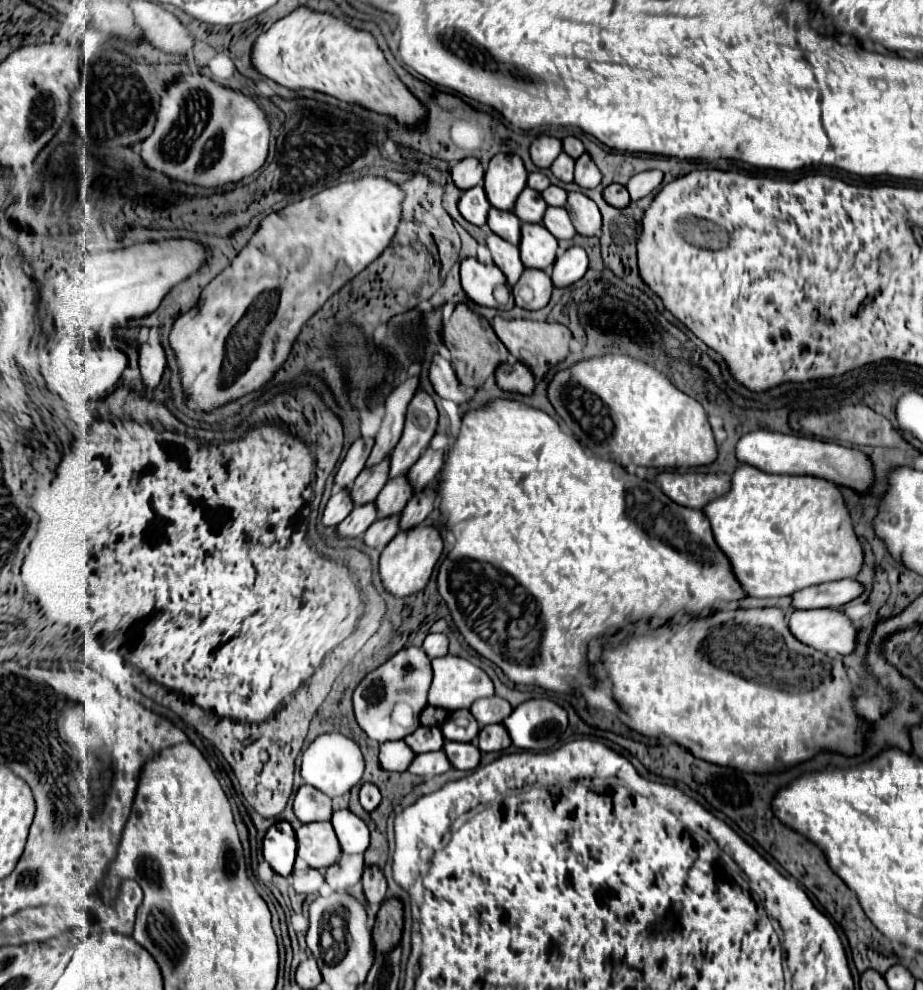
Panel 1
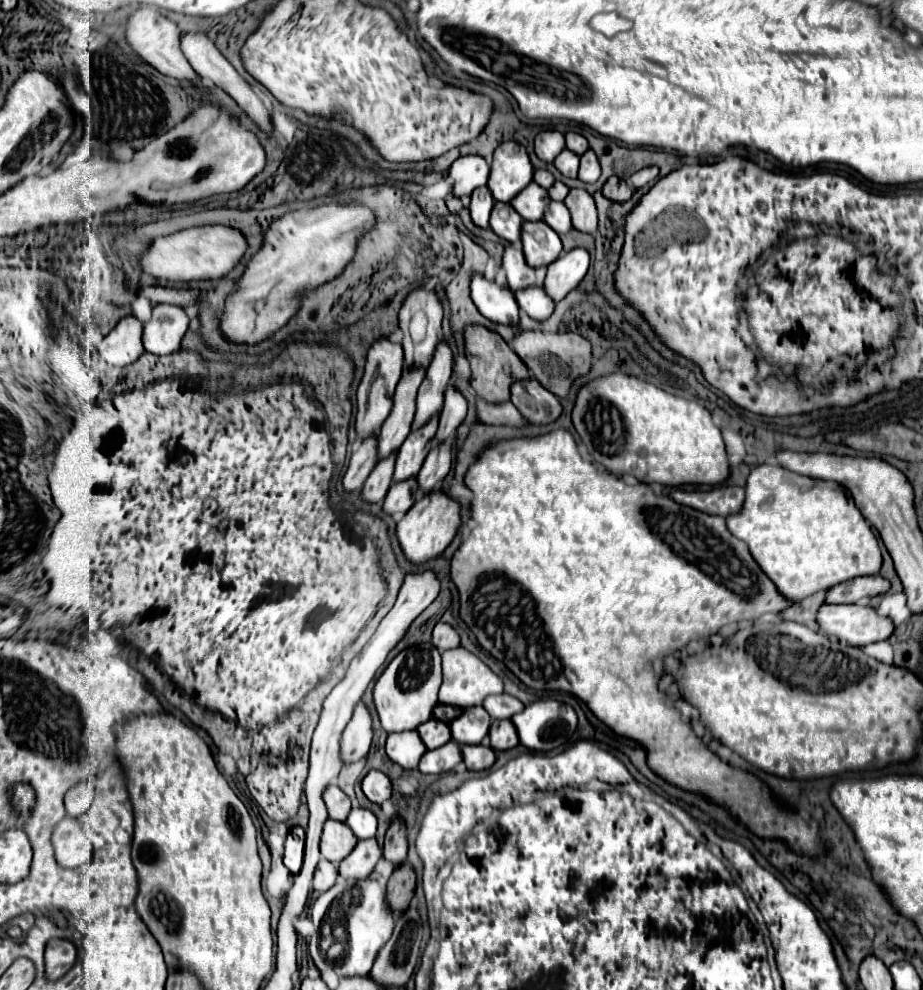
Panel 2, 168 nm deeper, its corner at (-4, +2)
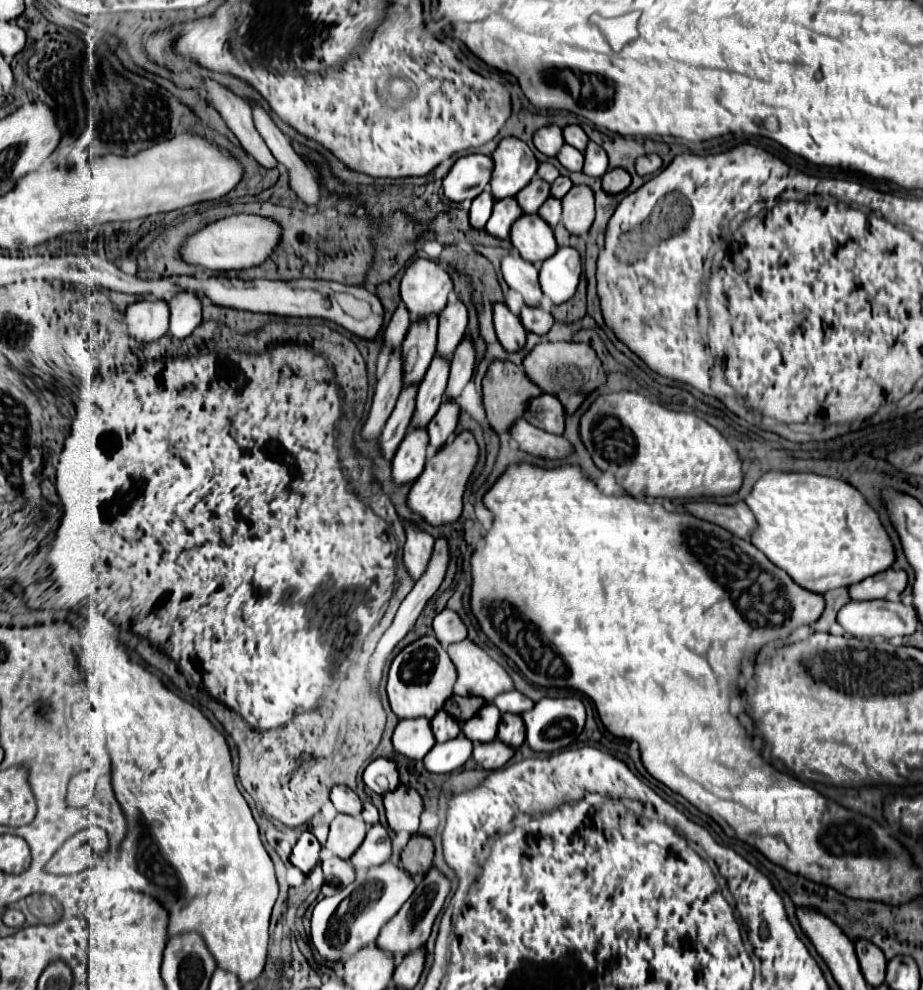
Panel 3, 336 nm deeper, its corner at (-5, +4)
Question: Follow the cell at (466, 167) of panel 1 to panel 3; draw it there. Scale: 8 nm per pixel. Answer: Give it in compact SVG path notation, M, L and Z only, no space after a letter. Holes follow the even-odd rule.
M465 155L455 161L447 177L443 179L445 197L451 201L475 199L491 181L493 159L487 155Z

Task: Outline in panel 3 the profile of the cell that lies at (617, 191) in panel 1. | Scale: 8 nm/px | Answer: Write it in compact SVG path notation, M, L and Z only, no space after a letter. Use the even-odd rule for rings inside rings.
M609 169L603 175L603 191L617 195L631 185L631 175L625 169Z

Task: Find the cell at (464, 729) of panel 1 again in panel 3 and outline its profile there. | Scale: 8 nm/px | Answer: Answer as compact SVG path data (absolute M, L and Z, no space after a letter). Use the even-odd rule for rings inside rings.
M483 705L467 723L461 725L461 733L473 743L487 743L495 739L495 731L499 725L501 713L495 705Z

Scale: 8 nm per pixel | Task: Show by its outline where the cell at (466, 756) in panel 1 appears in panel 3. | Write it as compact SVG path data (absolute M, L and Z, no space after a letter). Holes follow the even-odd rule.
M499 739L473 745L473 759L477 767L483 767L487 771L501 769L511 757L513 757L513 749L507 747L505 743L499 743Z

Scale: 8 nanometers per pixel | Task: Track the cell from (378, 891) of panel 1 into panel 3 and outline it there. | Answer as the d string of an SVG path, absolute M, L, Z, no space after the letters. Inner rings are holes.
M399 785L393 793L383 797L389 827L395 833L405 831L407 835L415 835L419 827L419 815L423 811L423 801L413 789L405 789Z

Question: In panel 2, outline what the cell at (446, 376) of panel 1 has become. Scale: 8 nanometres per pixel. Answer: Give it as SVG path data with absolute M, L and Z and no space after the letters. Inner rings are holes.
M478 399L478 417L488 425L504 425L504 427L526 427L526 419L518 413L518 409L508 401L500 405L488 405Z

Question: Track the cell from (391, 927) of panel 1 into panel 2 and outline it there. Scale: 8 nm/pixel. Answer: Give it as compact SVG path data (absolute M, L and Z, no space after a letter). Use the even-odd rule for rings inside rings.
M402 863L394 869L390 881L388 881L388 903L394 911L406 911L410 905L410 899L416 889L416 871Z

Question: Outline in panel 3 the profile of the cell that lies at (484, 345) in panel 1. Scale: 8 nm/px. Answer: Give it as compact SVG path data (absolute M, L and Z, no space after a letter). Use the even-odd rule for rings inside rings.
M493 361L483 377L483 403L485 403L485 411L487 411L487 419L491 423L491 427L501 435L505 433L511 423L515 419L519 419L523 415L523 405L527 399L541 395L543 391L525 375L525 371L521 367L517 367L515 363L509 361Z

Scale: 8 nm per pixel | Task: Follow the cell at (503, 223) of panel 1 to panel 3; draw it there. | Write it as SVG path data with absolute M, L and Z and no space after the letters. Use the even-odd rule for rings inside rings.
M499 199L493 207L493 215L487 221L487 231L497 239L509 239L511 225L523 215L519 203L515 199Z

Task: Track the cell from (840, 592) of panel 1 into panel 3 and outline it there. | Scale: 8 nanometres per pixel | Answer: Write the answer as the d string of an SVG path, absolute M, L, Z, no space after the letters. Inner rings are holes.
M887 569L873 577L867 577L849 587L849 597L853 601L865 599L887 599L899 595L907 585L907 573L899 569Z

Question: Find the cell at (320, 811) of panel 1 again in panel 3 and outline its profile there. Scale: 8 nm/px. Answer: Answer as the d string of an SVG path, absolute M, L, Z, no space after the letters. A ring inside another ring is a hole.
M335 785L331 789L331 803L335 805L335 809L339 813L345 813L345 815L353 815L353 817L359 817L361 813L361 799L357 797L357 793L345 785Z

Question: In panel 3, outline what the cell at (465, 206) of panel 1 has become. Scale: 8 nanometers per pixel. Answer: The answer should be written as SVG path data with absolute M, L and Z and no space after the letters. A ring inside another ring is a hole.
M483 191L481 195L477 195L471 203L471 211L469 211L469 217L471 217L471 225L475 229L483 229L487 219L491 217L491 209L493 209L493 195L491 191Z

